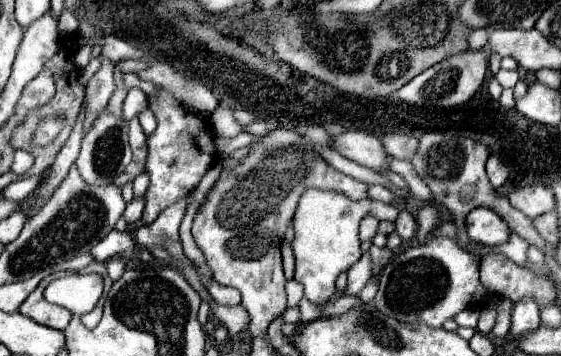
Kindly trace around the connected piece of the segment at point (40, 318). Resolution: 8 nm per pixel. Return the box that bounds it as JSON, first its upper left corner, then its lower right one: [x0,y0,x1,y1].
[20,274,72,330]

